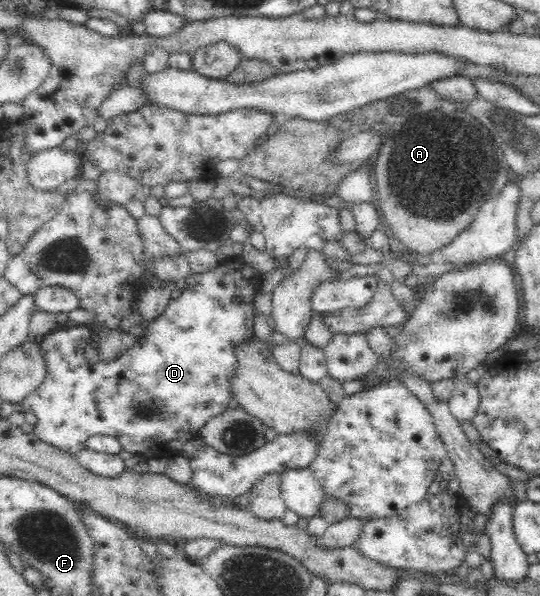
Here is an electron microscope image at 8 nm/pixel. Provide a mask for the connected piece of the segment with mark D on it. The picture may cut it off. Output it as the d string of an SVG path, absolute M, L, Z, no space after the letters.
M225 260L223 264L218 265L209 272L203 274L191 274L187 277L187 288L182 291L181 296L177 299L170 300L167 308L147 322L147 327L143 328L143 333L136 338L136 342L123 354L123 357L109 361L97 361L87 363L85 352L85 344L91 338L92 327L80 324L47 334L40 344L41 355L46 362L47 374L43 384L40 384L31 394L27 395L25 400L22 400L21 410L29 411L37 416L37 422L34 424L33 432L35 436L46 442L47 444L56 446L65 452L75 454L86 447L87 439L93 435L114 436L122 446L123 450L143 459L151 458L169 458L174 454L179 454L182 449L182 444L185 444L189 439L197 439L200 436L200 430L205 426L205 423L215 416L223 414L228 408L229 400L229 378L235 374L237 368L237 357L234 354L234 347L251 339L253 333L253 297L261 289L261 274L256 272L249 264L241 264L238 260Z

